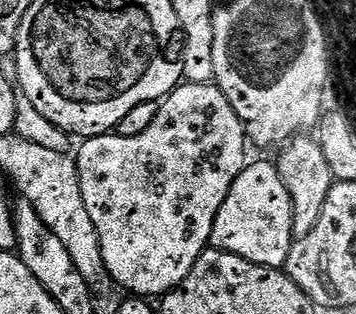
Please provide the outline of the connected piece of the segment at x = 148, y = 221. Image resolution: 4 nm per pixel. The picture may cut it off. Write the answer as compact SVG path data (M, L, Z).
M181 83L165 100L158 104L158 113L153 120L152 126L148 130L143 130L140 134L131 136L120 136L117 134L107 134L104 136L92 136L81 141L82 144L76 151L78 162L78 177L80 178L80 194L84 194L84 206L88 206L88 215L92 217L92 222L96 225L96 234L100 234L100 250L104 254L104 266L111 281L115 285L127 288L127 293L138 298L161 298L166 293L171 292L196 266L200 254L206 251L210 244L212 226L216 222L216 214L220 214L220 206L224 206L224 198L228 198L228 190L232 190L232 182L240 178L240 174L246 169L248 157L248 137L246 127L240 122L236 110L232 110L232 102L218 88L217 84L188 84Z

